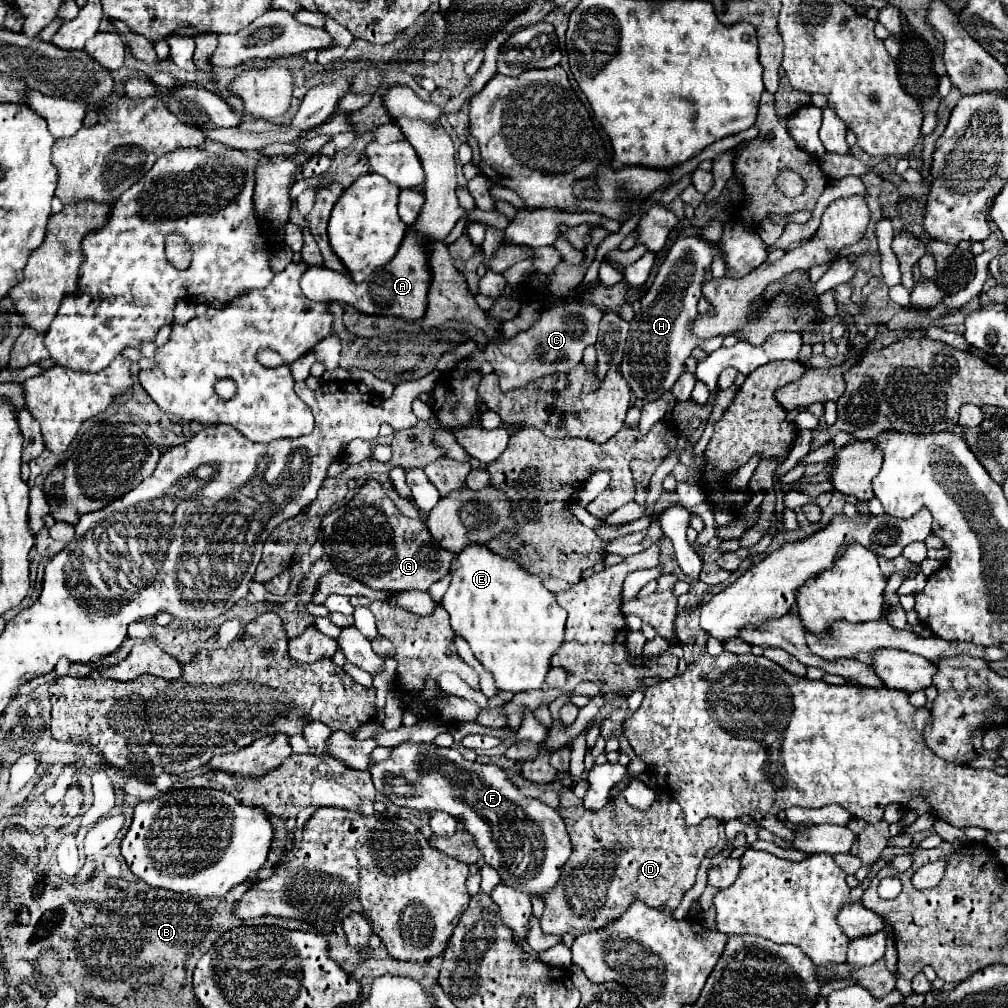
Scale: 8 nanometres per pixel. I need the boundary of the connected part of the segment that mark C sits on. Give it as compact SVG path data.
M561 301L545 311L541 311L539 319L531 323L529 329L519 331L515 337L505 339L501 331L497 331L499 339L493 339L487 343L483 351L474 351L470 355L472 369L479 369L483 362L491 361L495 367L495 373L501 381L501 391L511 391L515 387L523 387L539 377L551 375L551 373L567 373L571 371L581 359L583 349L587 345L593 345L597 339L597 327L603 313L595 305L583 305L577 301Z

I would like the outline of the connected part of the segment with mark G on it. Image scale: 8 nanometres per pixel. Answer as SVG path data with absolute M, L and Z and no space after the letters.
M367 479L349 503L327 513L321 525L325 555L335 563L335 569L377 591L427 591L435 581L441 581L449 573L451 559L455 557L455 553L433 543L431 533L421 519L405 517L375 479Z

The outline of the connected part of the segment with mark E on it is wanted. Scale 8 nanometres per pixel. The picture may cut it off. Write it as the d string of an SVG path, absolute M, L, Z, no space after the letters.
M471 543L457 555L457 569L451 571L451 583L441 605L451 617L455 635L463 637L469 643L473 655L487 671L493 673L499 691L519 693L543 687L543 679L549 671L549 659L563 641L567 611L557 603L555 593L543 587L537 575L529 575L525 567L519 567L519 563L513 559L503 559L487 545Z

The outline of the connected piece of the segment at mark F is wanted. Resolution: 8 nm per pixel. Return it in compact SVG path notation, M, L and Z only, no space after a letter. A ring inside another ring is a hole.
M401 743L393 747L389 759L373 763L369 767L375 789L389 797L399 807L409 807L417 811L445 811L455 819L465 823L465 829L473 835L477 847L481 849L485 861L501 873L501 881L527 893L545 895L559 879L561 867L571 855L571 837L565 829L563 819L557 809L543 805L535 797L521 795L509 781L507 773L495 765L481 765L463 759L455 747L437 747L435 743Z

